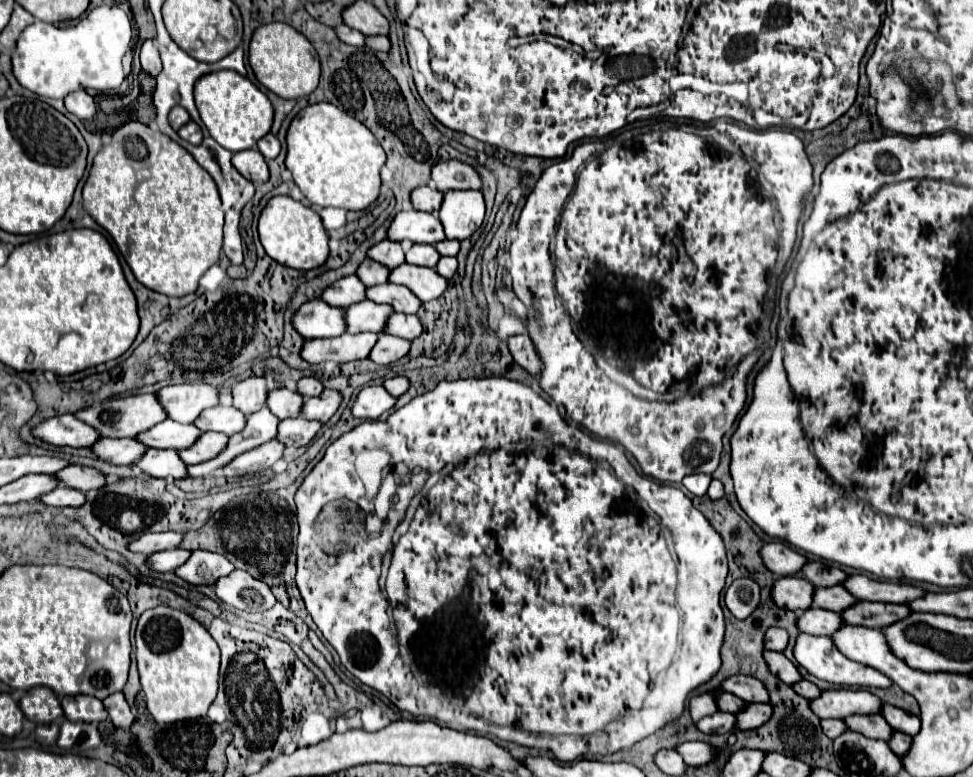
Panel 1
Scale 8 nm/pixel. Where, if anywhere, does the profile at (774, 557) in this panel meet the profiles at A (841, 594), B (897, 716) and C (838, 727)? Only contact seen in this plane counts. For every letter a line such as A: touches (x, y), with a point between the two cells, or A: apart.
A: apart
B: apart
C: apart

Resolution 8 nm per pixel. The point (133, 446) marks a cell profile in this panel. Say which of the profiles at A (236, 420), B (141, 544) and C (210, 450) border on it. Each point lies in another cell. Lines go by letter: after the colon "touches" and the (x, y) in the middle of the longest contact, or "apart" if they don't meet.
A: apart
B: apart
C: apart

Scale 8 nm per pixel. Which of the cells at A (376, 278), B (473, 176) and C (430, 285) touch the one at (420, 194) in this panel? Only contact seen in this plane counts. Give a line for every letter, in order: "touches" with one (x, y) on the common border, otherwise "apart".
A: apart
B: touches (437, 188)
C: apart

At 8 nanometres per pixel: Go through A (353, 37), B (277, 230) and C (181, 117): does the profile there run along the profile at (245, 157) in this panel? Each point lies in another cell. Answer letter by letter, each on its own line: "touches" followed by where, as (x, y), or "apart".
A: apart
B: apart
C: apart

